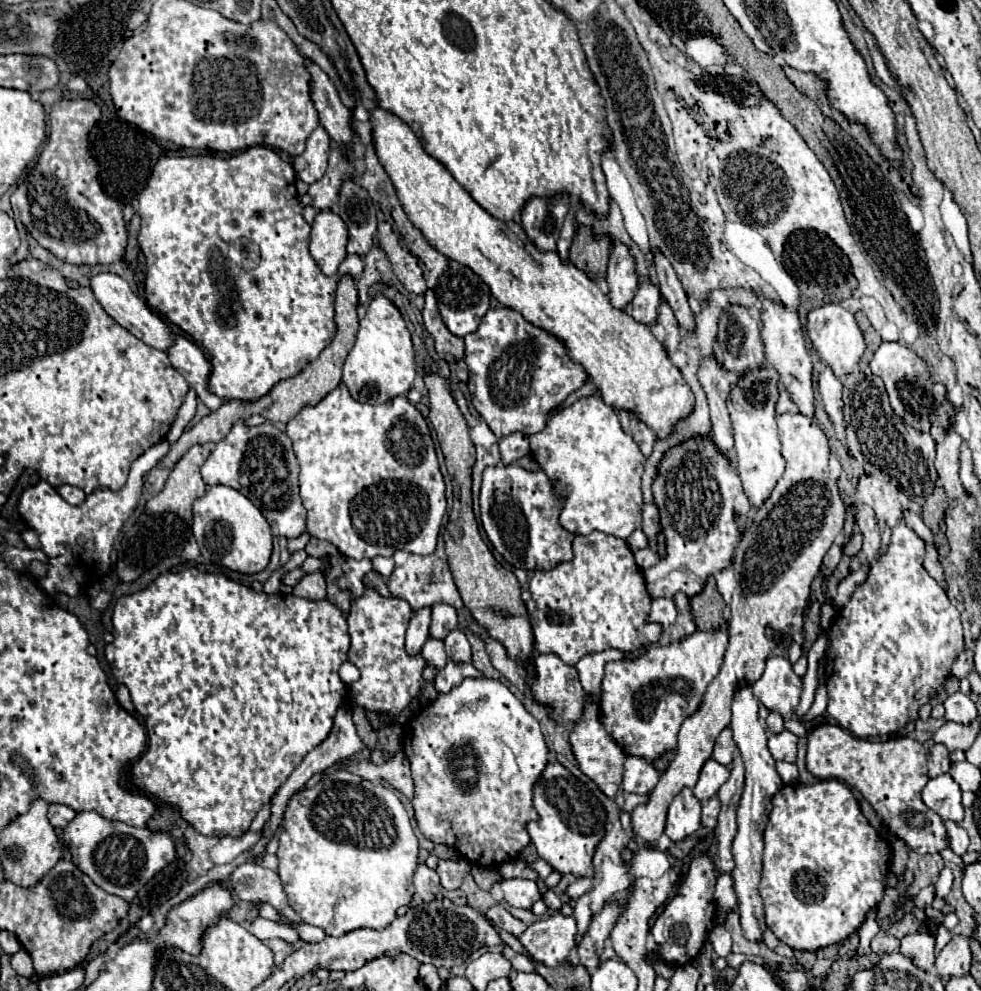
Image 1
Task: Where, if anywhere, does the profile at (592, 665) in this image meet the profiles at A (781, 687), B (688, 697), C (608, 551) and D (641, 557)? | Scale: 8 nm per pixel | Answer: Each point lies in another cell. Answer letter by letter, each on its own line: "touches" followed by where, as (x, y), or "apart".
A: apart
B: touches (603, 675)
C: touches (600, 651)
D: apart

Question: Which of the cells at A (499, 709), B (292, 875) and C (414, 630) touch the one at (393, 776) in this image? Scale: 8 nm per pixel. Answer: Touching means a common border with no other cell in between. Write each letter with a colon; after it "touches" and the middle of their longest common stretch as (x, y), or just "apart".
A: touches (410, 772)
B: touches (360, 776)
C: apart

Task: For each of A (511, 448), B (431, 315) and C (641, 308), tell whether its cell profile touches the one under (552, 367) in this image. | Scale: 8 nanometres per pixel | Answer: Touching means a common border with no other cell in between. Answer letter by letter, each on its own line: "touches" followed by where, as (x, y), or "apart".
A: touches (514, 432)
B: touches (464, 348)
C: apart

